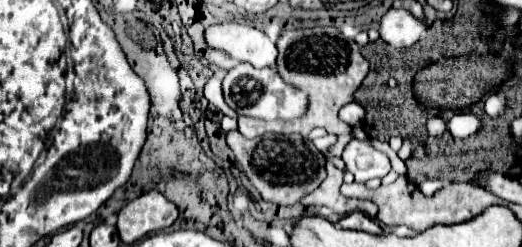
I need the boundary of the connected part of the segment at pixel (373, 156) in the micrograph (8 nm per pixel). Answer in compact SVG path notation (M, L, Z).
M350 141L346 145L344 163L358 183L366 183L372 177L382 179L390 171L390 159L364 141Z

